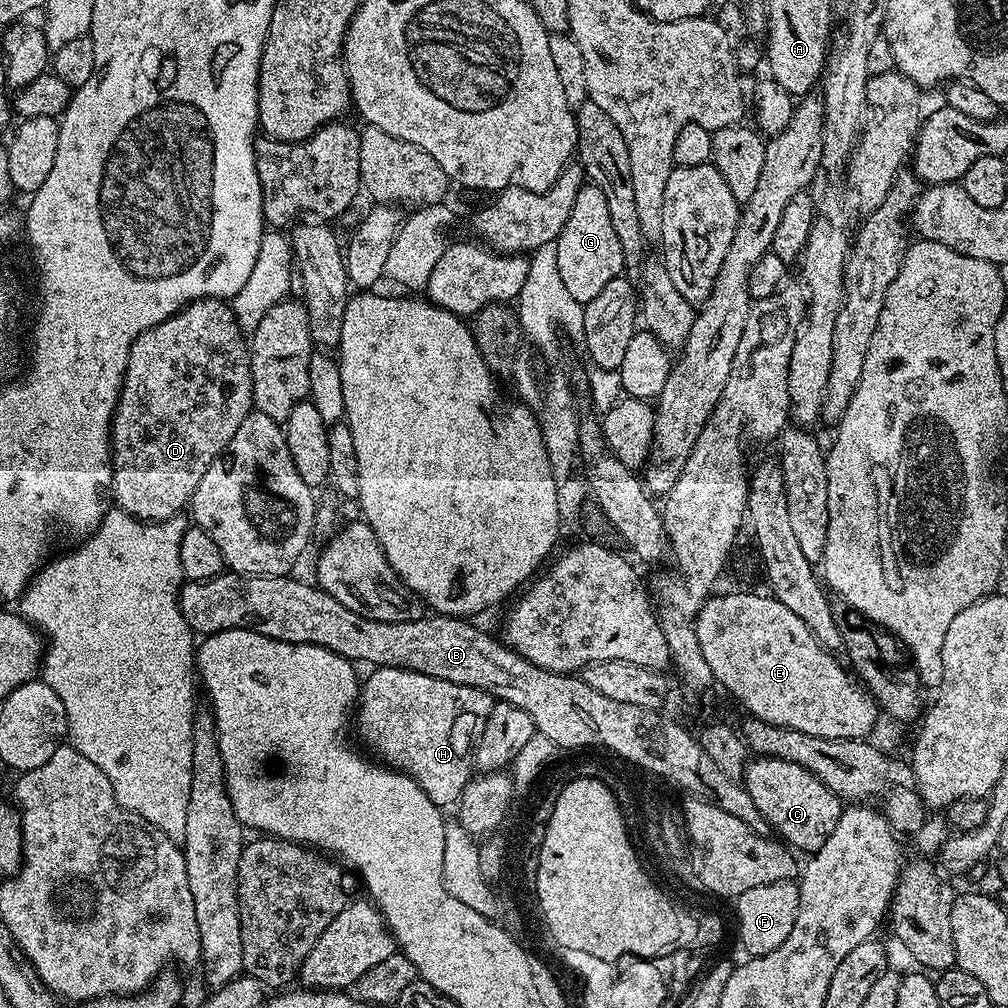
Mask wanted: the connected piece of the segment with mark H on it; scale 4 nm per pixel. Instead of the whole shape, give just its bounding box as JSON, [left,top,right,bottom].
[354,666,494,810]

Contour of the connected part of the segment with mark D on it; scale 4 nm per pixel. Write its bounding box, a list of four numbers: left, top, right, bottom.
[112,300,253,520]

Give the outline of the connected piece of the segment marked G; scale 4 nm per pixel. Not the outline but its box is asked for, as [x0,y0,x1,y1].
[554,182,625,305]

